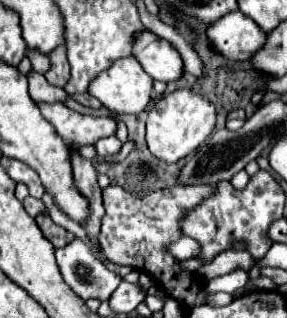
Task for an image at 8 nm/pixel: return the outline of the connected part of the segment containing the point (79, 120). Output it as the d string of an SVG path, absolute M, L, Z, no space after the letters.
M61 101L55 103L37 103L41 115L55 127L57 135L65 143L75 145L93 145L101 137L109 137L115 133L117 123L111 117L93 117L93 115L81 115L69 107L65 107Z

